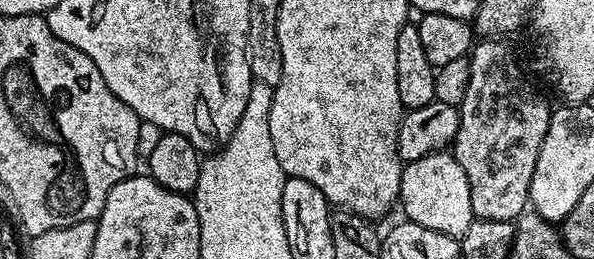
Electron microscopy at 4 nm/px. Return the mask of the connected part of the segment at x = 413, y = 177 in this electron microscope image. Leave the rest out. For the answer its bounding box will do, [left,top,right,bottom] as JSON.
[398,150,476,238]

